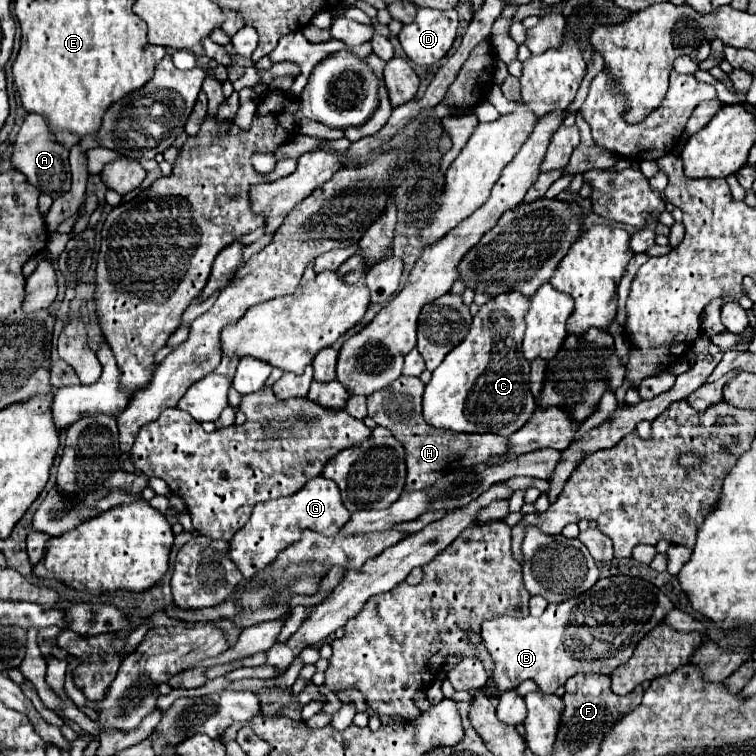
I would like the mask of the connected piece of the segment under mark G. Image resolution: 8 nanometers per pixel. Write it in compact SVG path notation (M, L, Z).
M317 475L305 483L297 493L289 497L271 499L265 503L257 503L253 507L251 519L235 533L231 539L231 559L239 565L245 579L251 579L259 569L267 567L277 551L285 549L293 541L293 529L313 529L323 535L335 535L347 521L351 513L341 503L339 487L331 479Z

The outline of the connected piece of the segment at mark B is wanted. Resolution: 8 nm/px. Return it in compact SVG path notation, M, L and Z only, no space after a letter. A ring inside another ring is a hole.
M617 575L609 579L599 579L589 591L585 591L577 601L563 601L563 603L549 603L541 617L499 617L491 621L483 621L481 637L487 645L495 661L493 681L499 691L515 689L525 679L535 679L539 689L545 693L555 693L559 685L563 685L569 677L577 673L603 673L611 675L619 665L629 661L637 643L653 631L657 625L663 623L669 611L673 611L671 599L659 591L653 583L637 577Z

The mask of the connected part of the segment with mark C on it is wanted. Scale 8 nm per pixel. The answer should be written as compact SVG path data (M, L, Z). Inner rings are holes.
M515 291L501 293L479 307L467 337L461 341L461 345L449 351L441 367L433 371L433 379L425 385L423 417L427 419L427 423L457 431L457 433L459 431L497 433L497 435L509 437L529 421L529 417L537 409L537 403L529 391L529 361L521 353L521 341L525 333L523 315L527 309L529 309L529 299L525 299L523 295L517 295Z

